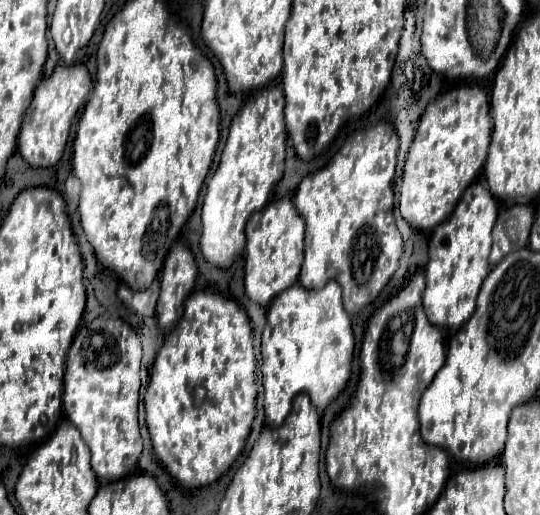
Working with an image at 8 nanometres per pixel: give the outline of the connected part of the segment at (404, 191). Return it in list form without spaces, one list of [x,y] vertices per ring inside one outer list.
[[[459,84],[429,103],[407,153],[399,195],[399,211],[413,229],[431,231],[451,217],[463,191],[477,179],[485,165],[491,131],[489,97],[478,84]]]

